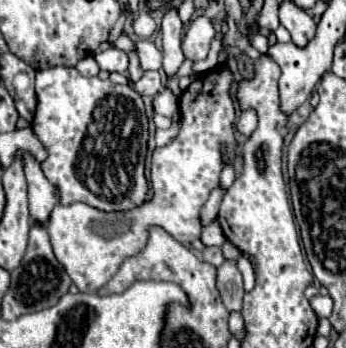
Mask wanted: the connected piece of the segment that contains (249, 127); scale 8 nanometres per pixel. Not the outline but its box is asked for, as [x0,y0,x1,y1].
[237,109,257,135]

